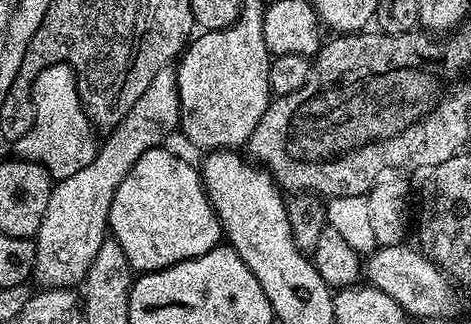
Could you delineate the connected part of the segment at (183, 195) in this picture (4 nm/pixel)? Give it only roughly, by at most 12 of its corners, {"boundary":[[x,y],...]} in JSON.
{"boundary":[[144,152],[109,232],[137,274],[218,247],[200,171]]}

